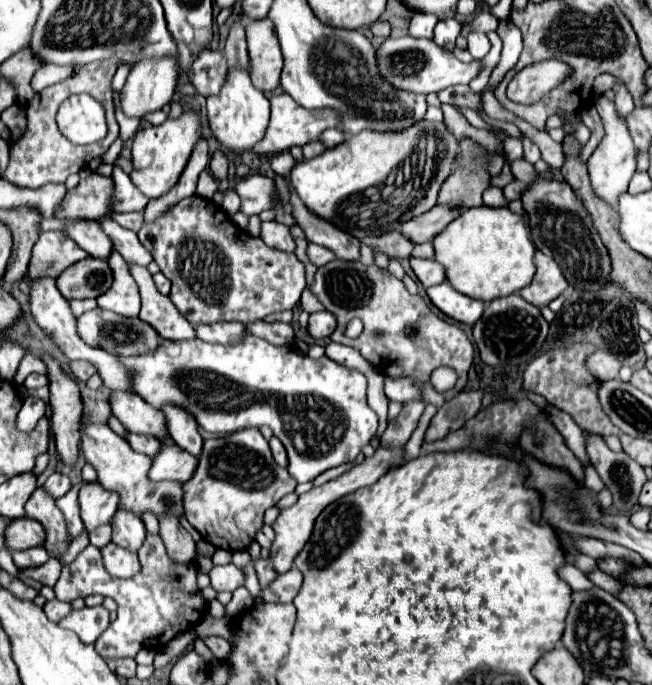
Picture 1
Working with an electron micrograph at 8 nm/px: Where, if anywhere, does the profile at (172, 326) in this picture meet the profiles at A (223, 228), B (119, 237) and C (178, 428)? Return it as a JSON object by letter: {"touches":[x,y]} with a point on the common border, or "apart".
{"A":{"touches":[181,313]},"B":{"touches":[137,264]},"C":"apart"}

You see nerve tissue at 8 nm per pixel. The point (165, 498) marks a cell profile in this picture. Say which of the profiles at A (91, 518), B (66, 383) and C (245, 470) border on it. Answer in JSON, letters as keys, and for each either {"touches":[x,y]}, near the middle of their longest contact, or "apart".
{"A":{"touches":[110,490]},"B":{"touches":[80,438]},"C":{"touches":[182,498]}}

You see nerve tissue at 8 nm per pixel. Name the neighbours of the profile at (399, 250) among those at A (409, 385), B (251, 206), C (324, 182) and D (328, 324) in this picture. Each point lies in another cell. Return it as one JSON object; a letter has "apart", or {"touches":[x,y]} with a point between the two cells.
{"A":"apart","B":"apart","C":{"touches":[380,233]},"D":"apart"}

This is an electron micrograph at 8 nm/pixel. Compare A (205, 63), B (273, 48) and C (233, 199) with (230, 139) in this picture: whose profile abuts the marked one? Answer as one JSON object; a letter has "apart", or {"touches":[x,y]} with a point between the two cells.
{"A":{"touches":[222,85]},"B":{"touches":[254,85]},"C":"apart"}

